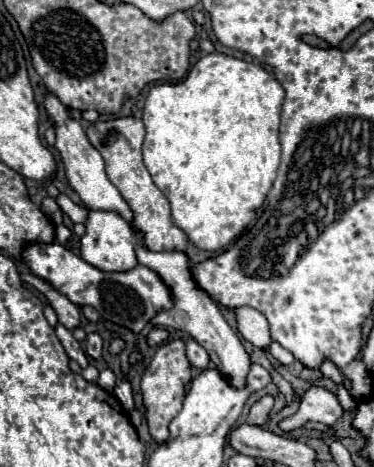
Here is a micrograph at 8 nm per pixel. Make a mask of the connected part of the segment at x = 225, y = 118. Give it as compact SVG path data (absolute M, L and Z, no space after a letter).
M219 52L203 56L193 66L193 70L187 74L187 78L183 82L177 82L177 84L165 82L165 84L157 84L149 90L147 100L145 100L145 108L143 108L143 124L145 124L145 130L147 130L147 136L145 136L145 142L143 142L143 162L145 162L151 178L153 178L155 186L167 196L167 200L171 204L171 218L173 218L175 226L179 226L197 248L201 248L201 250L221 250L227 244L231 244L247 228L247 224L255 218L257 208L265 202L265 196L267 196L267 192L269 192L269 188L271 188L271 184L277 176L279 158L281 158L279 120L281 120L283 98L285 98L283 86L261 64L237 60L233 56L225 56L225 54L219 54Z

